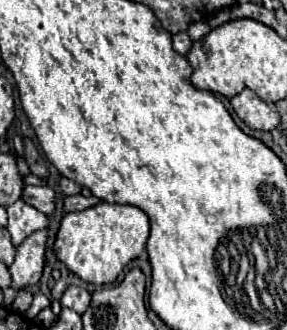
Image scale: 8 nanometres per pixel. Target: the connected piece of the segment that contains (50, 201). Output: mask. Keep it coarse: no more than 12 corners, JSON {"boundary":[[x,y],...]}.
{"boundary":[[25,186],[21,200],[45,214],[55,208],[49,186]]}

